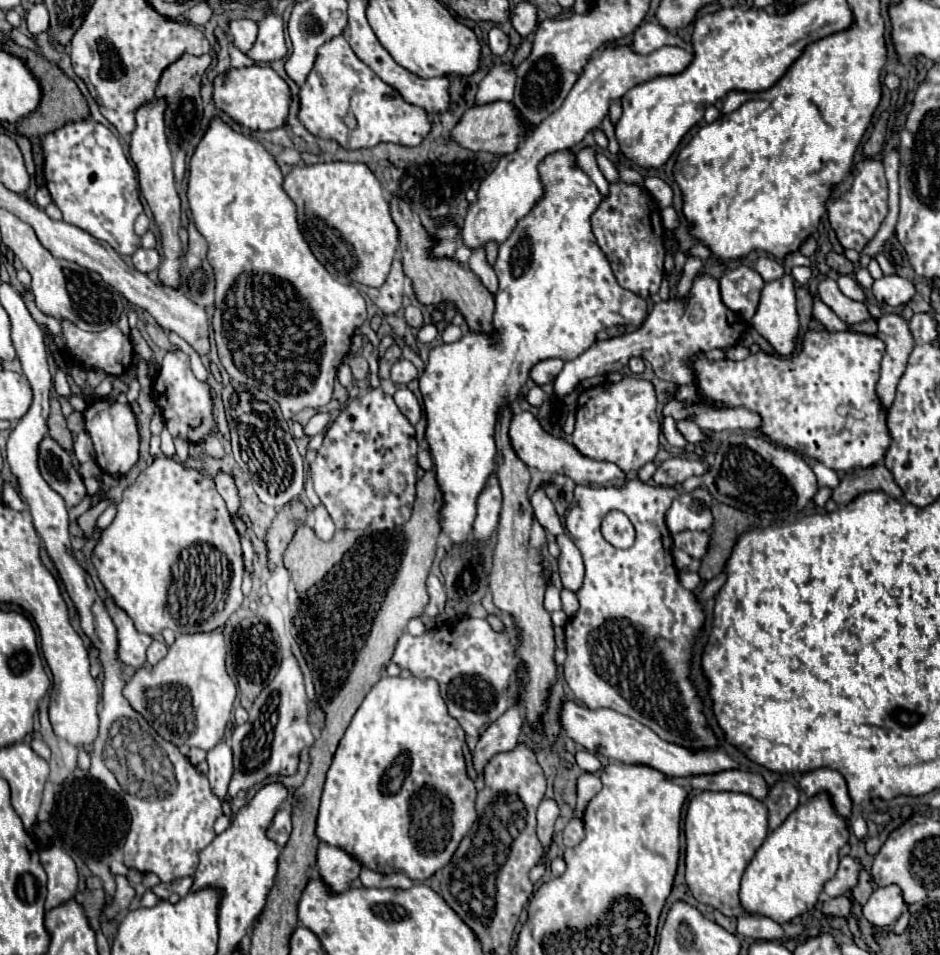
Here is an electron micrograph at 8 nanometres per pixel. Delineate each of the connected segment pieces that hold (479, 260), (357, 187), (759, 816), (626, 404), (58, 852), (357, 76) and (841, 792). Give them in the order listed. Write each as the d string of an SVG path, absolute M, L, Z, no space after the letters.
M476 248L470 256L470 262L468 262L470 270L482 280L482 284L492 292L496 294L498 290L498 278L496 278L496 272L492 268L492 264L486 260L486 250L484 248Z
M322 162L294 166L284 178L284 190L298 208L300 232L318 262L344 282L380 288L390 272L400 230L390 216L378 178L360 162Z
M700 792L690 798L686 820L686 882L692 896L720 910L724 916L742 916L738 900L740 878L768 834L765 804L738 792Z
M624 376L620 382L592 386L578 398L572 444L586 458L612 462L622 472L630 474L656 458L660 450L658 434L660 422L656 416L656 394L648 380L634 380Z
M48 846L40 850L40 864L48 874L46 908L50 910L76 894L78 870L72 856L68 856L60 846Z
M336 36L318 50L316 64L300 90L300 120L320 138L332 138L342 148L370 148L378 142L418 146L430 134L430 116L424 108L408 104L376 72L360 62L344 36Z
M820 768L820 770L812 770L806 772L798 786L806 792L808 798L816 796L816 794L828 794L832 800L832 806L836 810L836 814L840 814L842 818L850 816L852 810L852 802L848 796L848 788L846 788L846 780L840 772L830 770L830 768Z

